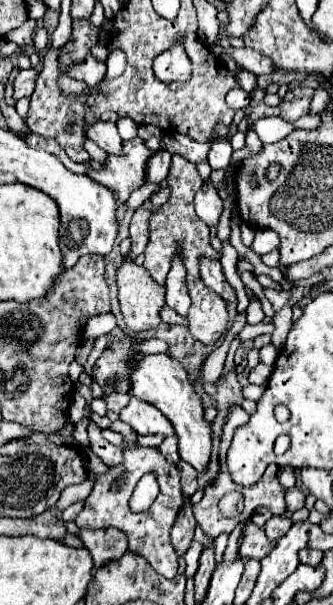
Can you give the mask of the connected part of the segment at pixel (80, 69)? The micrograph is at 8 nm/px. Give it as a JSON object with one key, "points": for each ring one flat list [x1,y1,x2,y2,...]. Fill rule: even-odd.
{"points":[[90,53,83,61,75,63,71,67,71,73,73,73,73,79,79,79,79,81,87,83,89,87,95,87,105,77,107,69,105,69,105,63,97,62]]}

